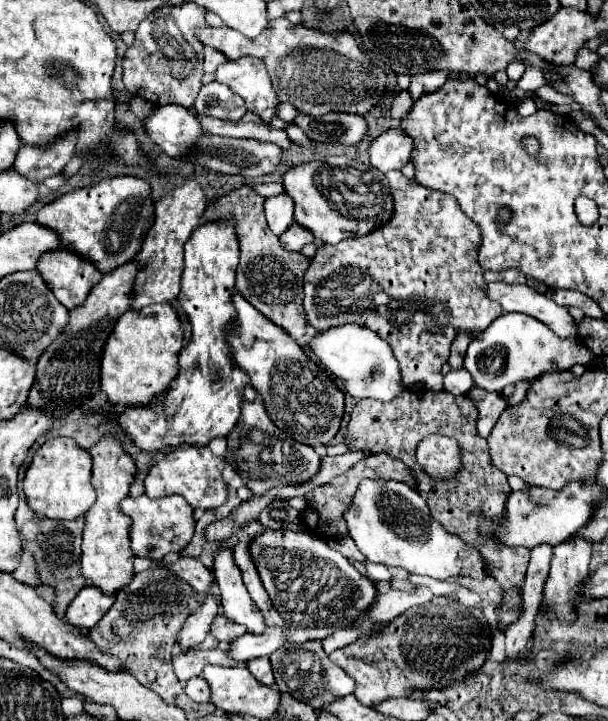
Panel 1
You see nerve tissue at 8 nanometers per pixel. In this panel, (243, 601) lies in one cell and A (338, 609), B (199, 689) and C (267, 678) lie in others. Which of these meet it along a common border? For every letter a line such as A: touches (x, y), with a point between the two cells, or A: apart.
A: touches (255, 633)
B: apart
C: apart

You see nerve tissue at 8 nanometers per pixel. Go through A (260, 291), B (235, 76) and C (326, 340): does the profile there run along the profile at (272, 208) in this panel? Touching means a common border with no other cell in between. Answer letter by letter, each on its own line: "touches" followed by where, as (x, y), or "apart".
A: touches (267, 221)
B: apart
C: apart

